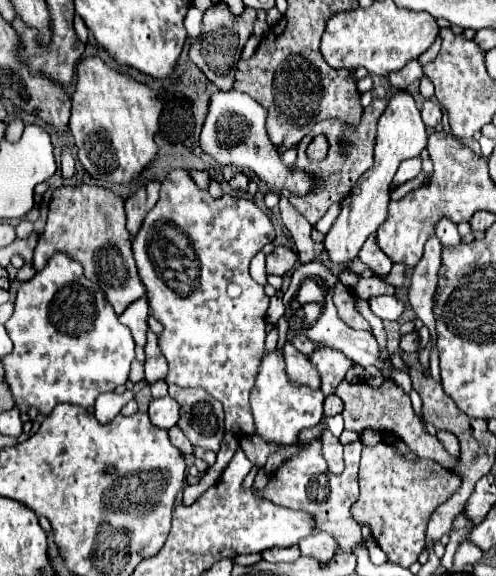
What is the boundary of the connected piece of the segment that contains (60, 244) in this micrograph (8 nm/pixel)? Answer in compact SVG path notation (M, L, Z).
M80 184L80 186L60 186L54 190L50 198L46 230L42 232L38 246L34 250L32 262L34 268L42 270L56 252L62 252L82 264L86 278L96 282L104 290L106 300L112 304L118 316L132 302L136 302L146 294L146 288L138 278L136 262L132 256L132 242L126 230L124 198L120 198L108 188Z

